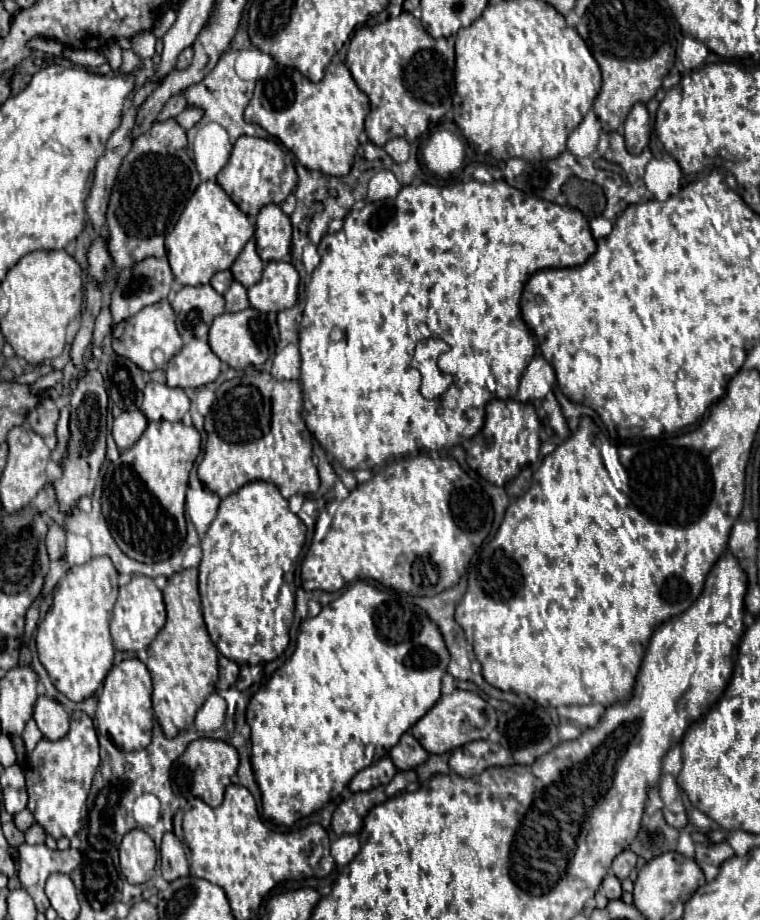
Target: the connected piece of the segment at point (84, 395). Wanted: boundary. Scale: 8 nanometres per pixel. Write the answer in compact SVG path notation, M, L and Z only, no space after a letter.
M100 370L86 372L84 378L78 380L70 396L70 432L72 440L68 444L68 458L62 466L62 480L54 482L60 508L68 514L80 496L90 494L94 490L100 466L106 458L106 408L108 408L108 394L104 386L104 378Z

